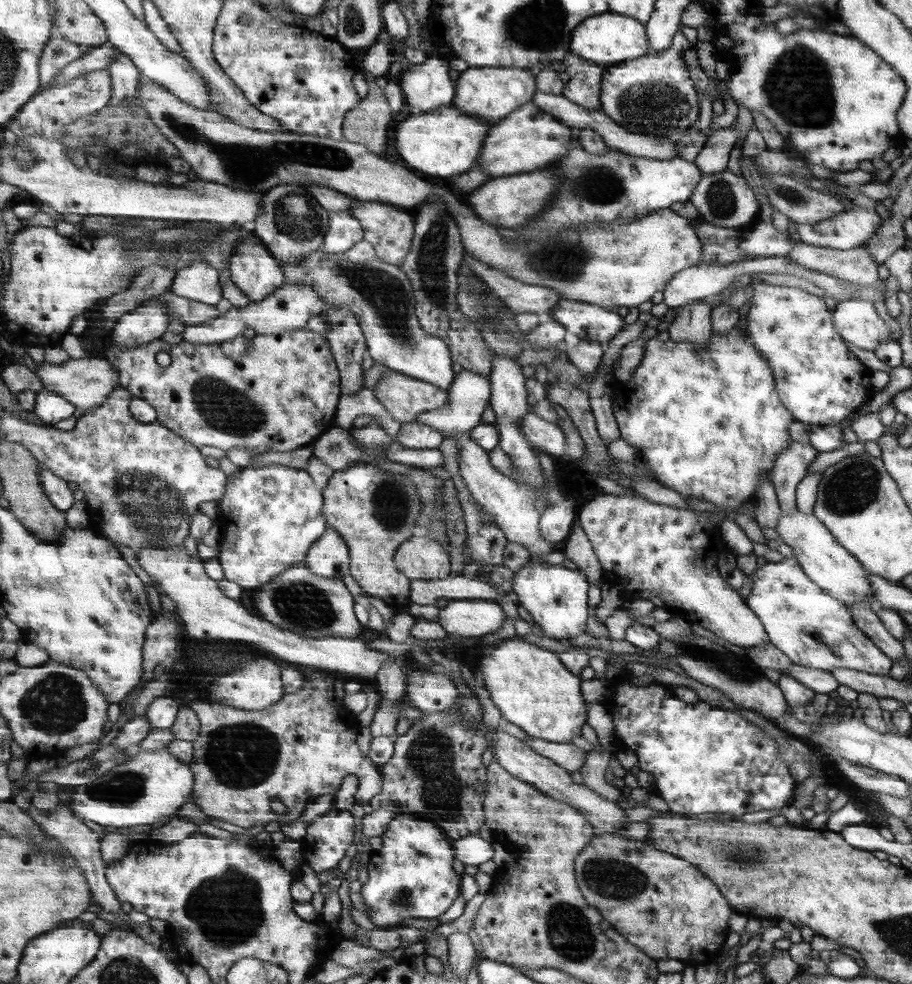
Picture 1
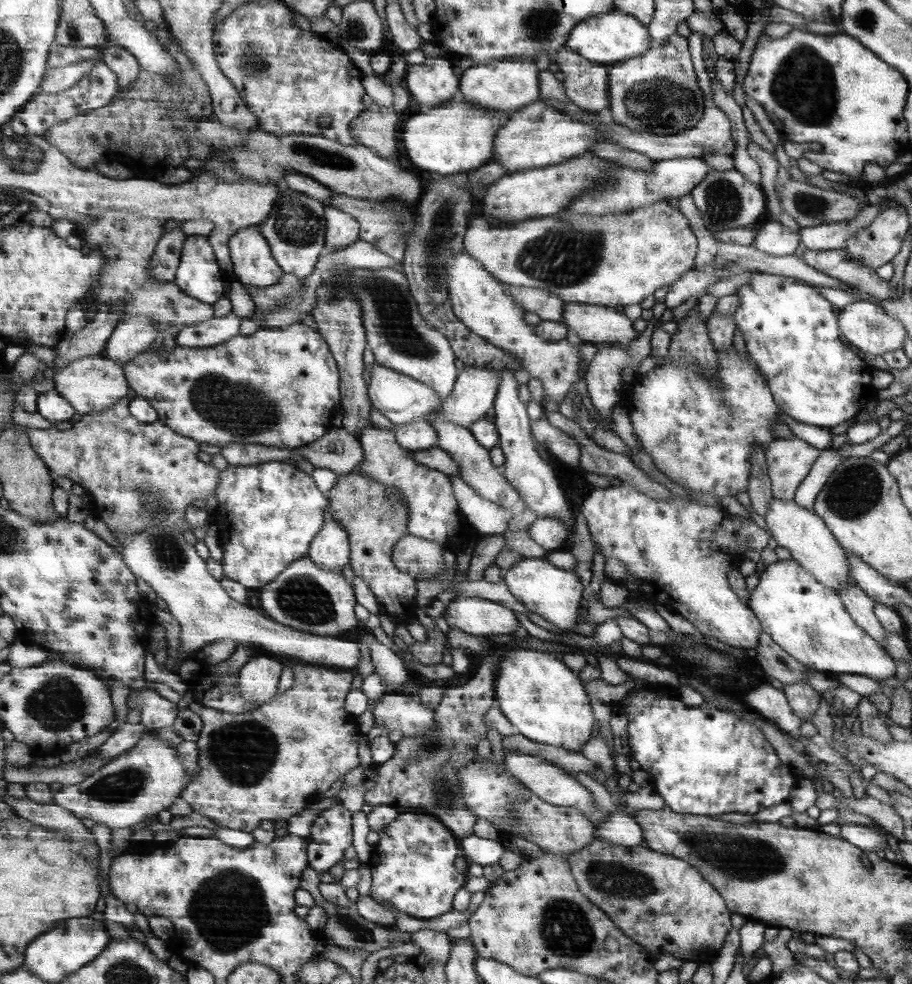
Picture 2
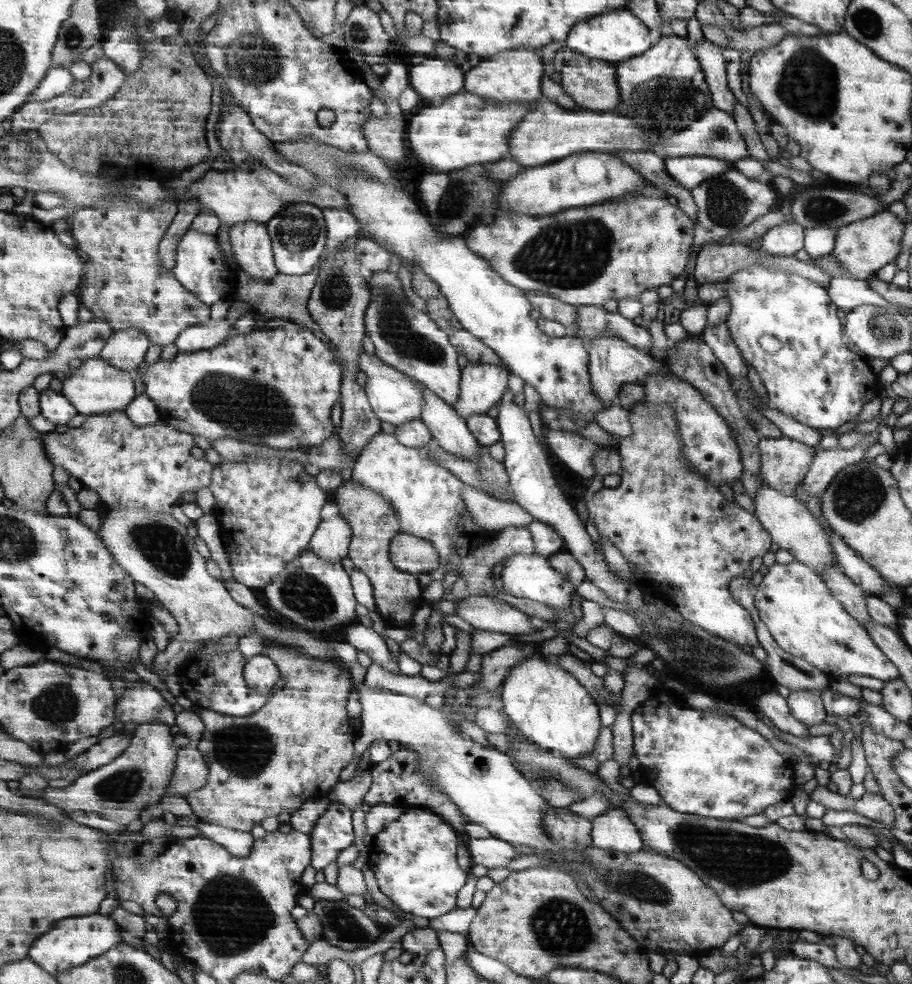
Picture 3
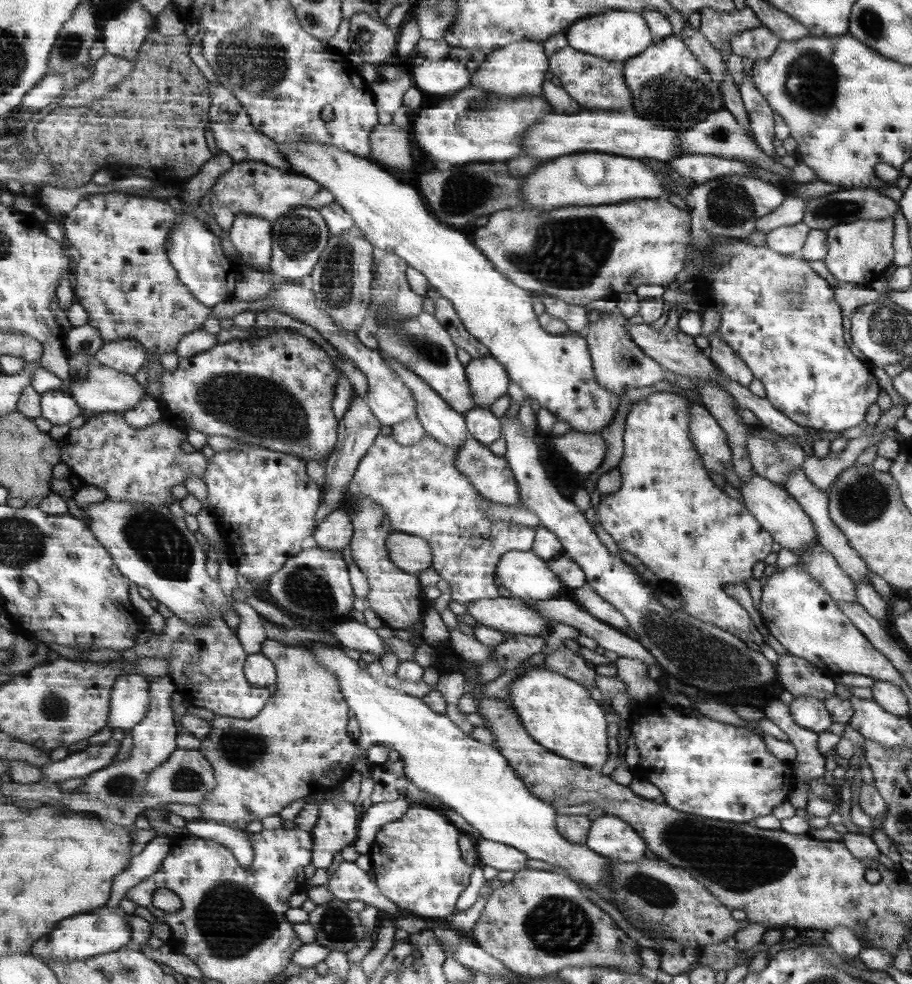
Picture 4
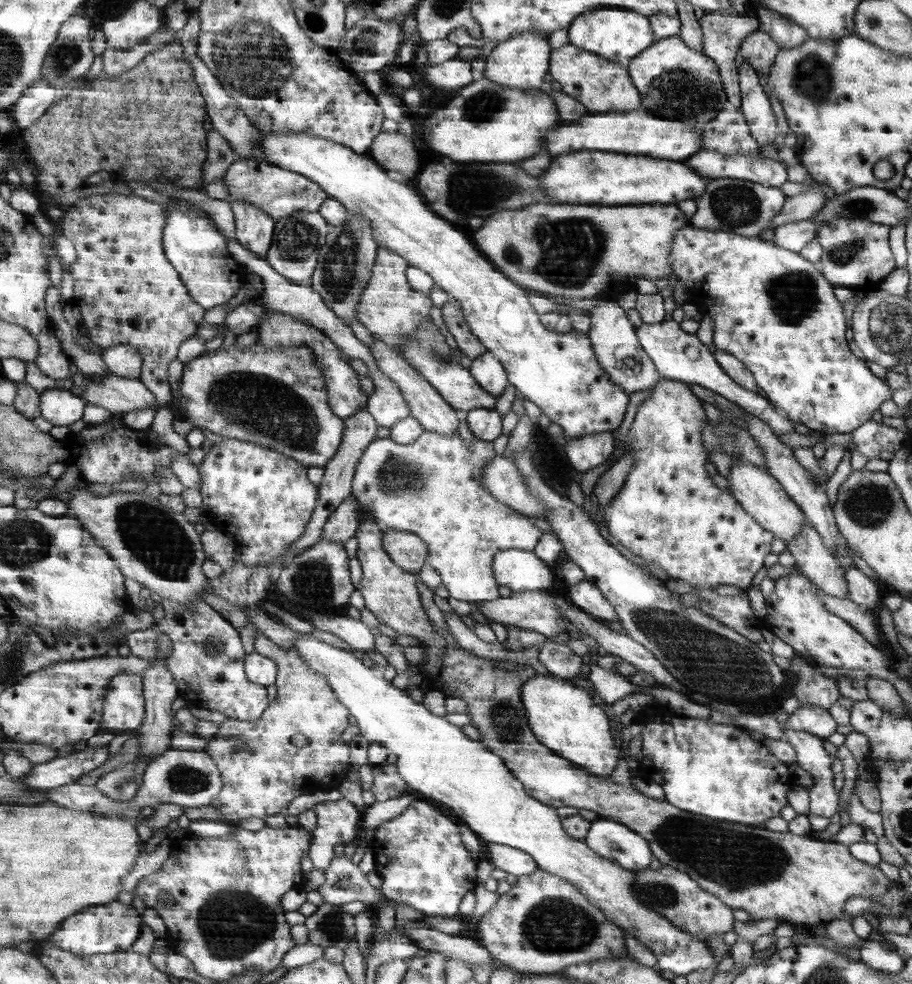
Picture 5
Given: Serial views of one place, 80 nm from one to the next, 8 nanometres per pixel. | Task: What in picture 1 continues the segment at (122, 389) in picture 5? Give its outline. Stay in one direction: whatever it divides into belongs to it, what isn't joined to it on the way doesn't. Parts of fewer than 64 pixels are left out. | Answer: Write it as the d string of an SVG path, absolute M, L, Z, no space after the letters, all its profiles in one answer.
M90 354L81 359L71 359L61 365L43 360L36 366L36 375L44 382L46 390L59 393L62 398L68 399L73 406L85 413L101 408L115 387L120 385L119 373L111 366L111 363L106 358Z

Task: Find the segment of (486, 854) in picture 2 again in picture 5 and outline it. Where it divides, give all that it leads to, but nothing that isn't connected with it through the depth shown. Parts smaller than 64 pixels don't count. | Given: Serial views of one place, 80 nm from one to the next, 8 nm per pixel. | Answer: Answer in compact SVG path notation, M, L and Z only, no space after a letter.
M482 844L487 852L486 860L493 864L494 868L512 874L515 877L529 876L537 870L536 862L525 852L509 848L502 844Z

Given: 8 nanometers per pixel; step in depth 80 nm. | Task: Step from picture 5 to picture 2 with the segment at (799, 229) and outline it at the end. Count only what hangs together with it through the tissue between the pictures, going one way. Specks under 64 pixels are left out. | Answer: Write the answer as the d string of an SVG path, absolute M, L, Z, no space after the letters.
M776 221L763 223L753 235L752 247L769 256L794 255L800 236Z

